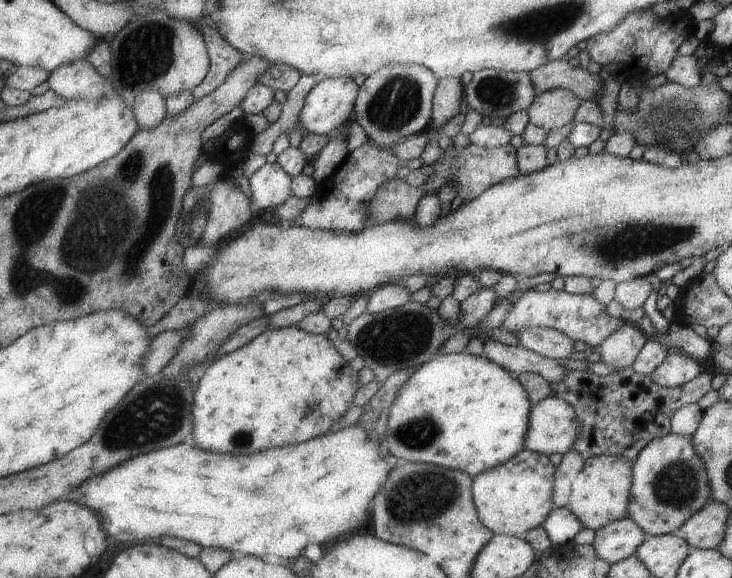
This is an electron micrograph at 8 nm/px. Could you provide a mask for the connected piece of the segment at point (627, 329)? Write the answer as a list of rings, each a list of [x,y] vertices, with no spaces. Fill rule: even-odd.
[[[627,321],[620,330],[613,332],[596,349],[600,353],[600,360],[610,368],[626,368],[634,364],[647,340],[647,336],[636,324]]]

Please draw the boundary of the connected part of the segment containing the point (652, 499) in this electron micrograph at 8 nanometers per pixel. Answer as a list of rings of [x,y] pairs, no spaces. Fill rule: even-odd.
[[[668,433],[651,440],[632,462],[629,516],[648,535],[665,535],[679,529],[711,498],[706,466],[690,437]]]

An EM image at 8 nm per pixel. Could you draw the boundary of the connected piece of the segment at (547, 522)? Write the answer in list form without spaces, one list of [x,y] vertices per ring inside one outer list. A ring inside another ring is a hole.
[[[557,507],[548,513],[541,524],[548,534],[554,547],[564,546],[584,528],[580,519],[569,509],[569,507]]]

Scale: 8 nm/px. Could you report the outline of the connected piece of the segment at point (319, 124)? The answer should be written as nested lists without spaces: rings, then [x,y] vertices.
[[[352,77],[320,81],[310,90],[300,111],[302,131],[332,136],[353,118],[358,93],[359,86]]]

